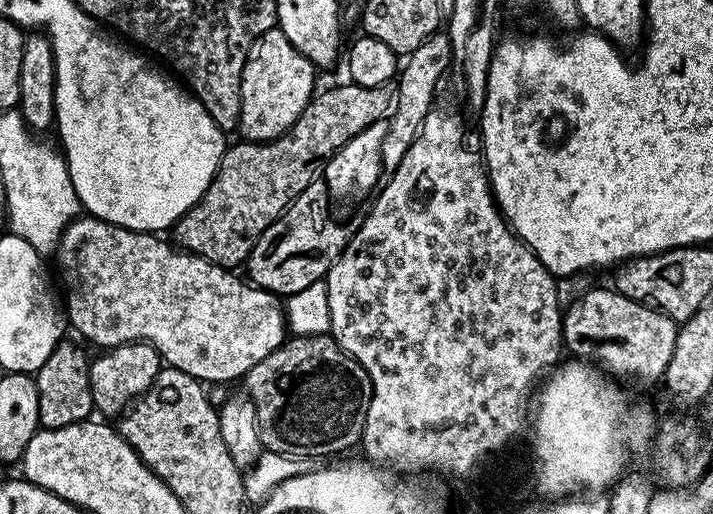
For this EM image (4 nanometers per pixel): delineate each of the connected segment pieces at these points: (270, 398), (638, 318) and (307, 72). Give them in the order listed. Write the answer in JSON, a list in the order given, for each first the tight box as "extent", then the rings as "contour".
[{"extent":[242,335,372,458],"contour":[[[331,335],[292,336],[285,339],[280,347],[266,354],[258,366],[250,369],[243,377],[242,384],[245,384],[246,393],[256,407],[257,430],[267,451],[293,458],[332,458],[335,452],[344,452],[361,443],[366,426],[366,410],[370,410],[372,383],[366,370],[362,370],[358,361],[346,354]]]},{"extent":[562,286,678,381],"contour":[[[596,286],[589,287],[586,294],[582,294],[582,298],[578,298],[578,302],[574,302],[574,306],[566,309],[562,316],[564,322],[564,334],[562,337],[562,344],[565,349],[568,348],[576,356],[581,356],[584,360],[593,360],[596,364],[601,364],[608,372],[613,372],[616,376],[625,376],[628,380],[656,380],[659,381],[663,377],[670,356],[674,354],[674,342],[676,341],[676,330],[678,327],[677,321],[670,319],[664,312],[659,312],[657,308],[646,306],[642,302],[634,302],[634,298],[626,298],[626,294],[616,291],[615,287],[608,286],[608,288],[596,288]]]},{"extent":[239,27,318,142],"contour":[[[279,27],[271,28],[266,34],[262,34],[253,42],[248,51],[248,61],[244,64],[242,78],[240,79],[240,126],[239,135],[248,142],[267,142],[277,140],[279,136],[285,136],[298,122],[300,115],[306,110],[306,106],[312,101],[314,93],[317,91],[316,75],[318,69],[316,65],[306,59],[306,57],[295,48],[286,38],[286,34],[280,32]]]}]

